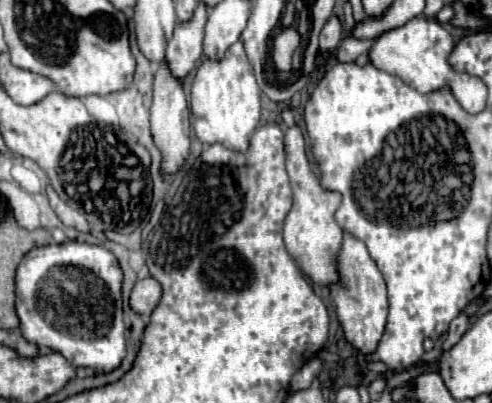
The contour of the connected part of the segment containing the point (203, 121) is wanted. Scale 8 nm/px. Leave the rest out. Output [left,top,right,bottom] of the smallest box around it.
[190,40,260,152]

